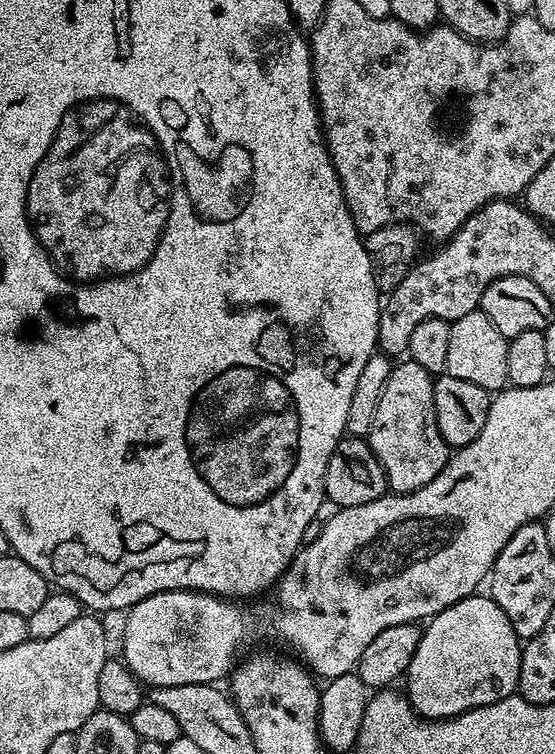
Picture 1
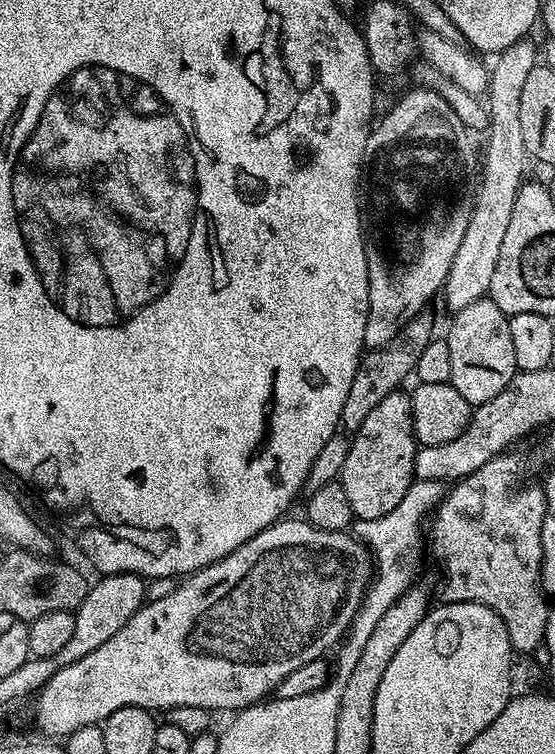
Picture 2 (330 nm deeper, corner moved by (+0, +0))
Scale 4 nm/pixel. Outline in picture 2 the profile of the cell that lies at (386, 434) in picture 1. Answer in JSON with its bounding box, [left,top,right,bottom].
[339,390,417,520]

